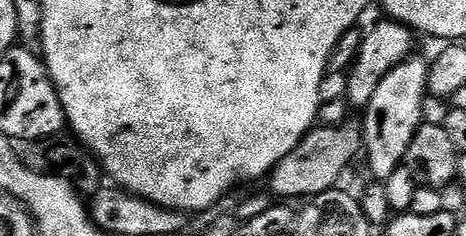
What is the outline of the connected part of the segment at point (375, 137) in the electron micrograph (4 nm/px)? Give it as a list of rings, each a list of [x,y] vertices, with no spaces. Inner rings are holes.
[[[410,56],[403,64],[387,72],[375,88],[375,96],[371,96],[369,105],[364,107],[363,158],[369,161],[374,179],[384,180],[395,172],[395,168],[403,165],[405,152],[417,129],[423,125],[421,109],[429,94],[429,62],[417,57]]]

